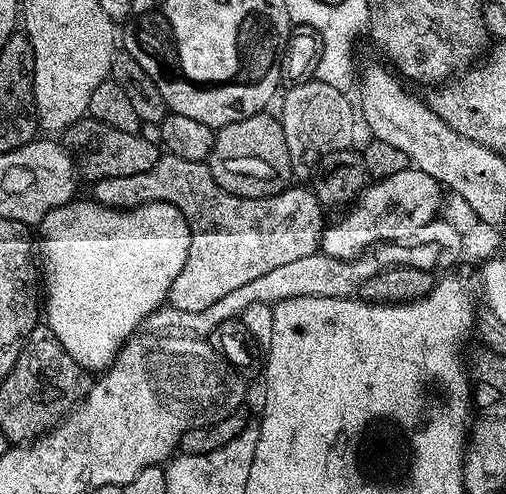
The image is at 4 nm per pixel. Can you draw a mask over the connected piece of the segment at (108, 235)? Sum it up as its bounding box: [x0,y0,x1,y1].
[38,199,192,371]

